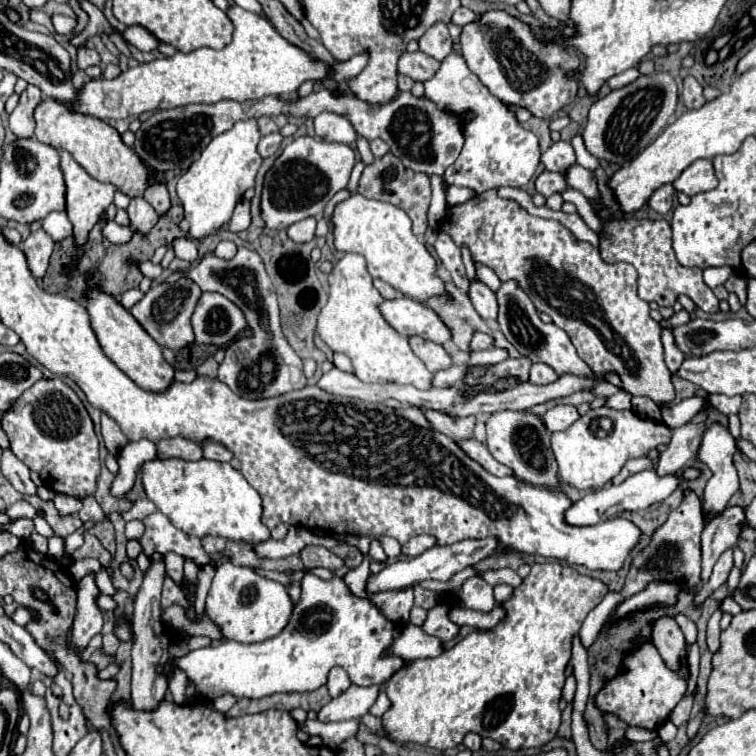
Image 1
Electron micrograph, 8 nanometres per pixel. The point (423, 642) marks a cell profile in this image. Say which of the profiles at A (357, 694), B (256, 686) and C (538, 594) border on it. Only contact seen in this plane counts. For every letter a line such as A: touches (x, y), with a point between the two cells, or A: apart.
A: apart
B: touches (390, 644)
C: touches (425, 657)

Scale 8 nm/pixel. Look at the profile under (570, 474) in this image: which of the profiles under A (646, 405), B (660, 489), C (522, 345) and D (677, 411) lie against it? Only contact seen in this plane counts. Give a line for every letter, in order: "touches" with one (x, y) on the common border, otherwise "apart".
A: touches (645, 416)
B: touches (596, 488)
C: apart
D: touches (666, 425)

